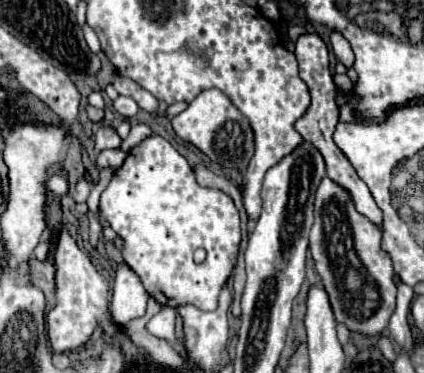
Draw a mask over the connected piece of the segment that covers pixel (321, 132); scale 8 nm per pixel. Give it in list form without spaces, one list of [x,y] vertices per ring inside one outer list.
[[[303,34],[303,36],[299,36],[297,48],[295,48],[295,58],[299,62],[299,76],[307,84],[309,94],[311,94],[309,110],[293,124],[295,130],[303,136],[303,140],[309,140],[323,154],[325,164],[327,164],[327,176],[331,180],[335,180],[337,184],[341,184],[345,190],[349,190],[349,194],[351,194],[351,198],[355,202],[355,208],[363,216],[367,216],[377,228],[381,228],[383,226],[381,208],[375,204],[367,184],[357,176],[357,172],[353,170],[351,162],[345,158],[345,154],[333,142],[333,132],[335,132],[335,126],[339,124],[339,104],[337,104],[339,90],[337,90],[337,86],[333,82],[333,74],[329,70],[329,52],[327,52],[325,42],[317,34]]]

